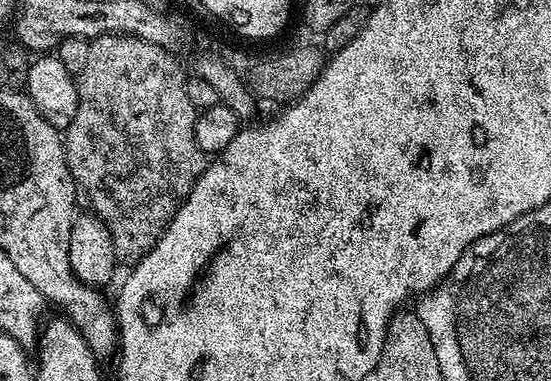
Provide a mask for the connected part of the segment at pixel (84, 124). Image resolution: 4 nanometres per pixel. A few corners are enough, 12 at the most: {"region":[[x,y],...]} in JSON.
{"region":[[91,38],[75,201],[132,264],[208,165],[163,46]]}

